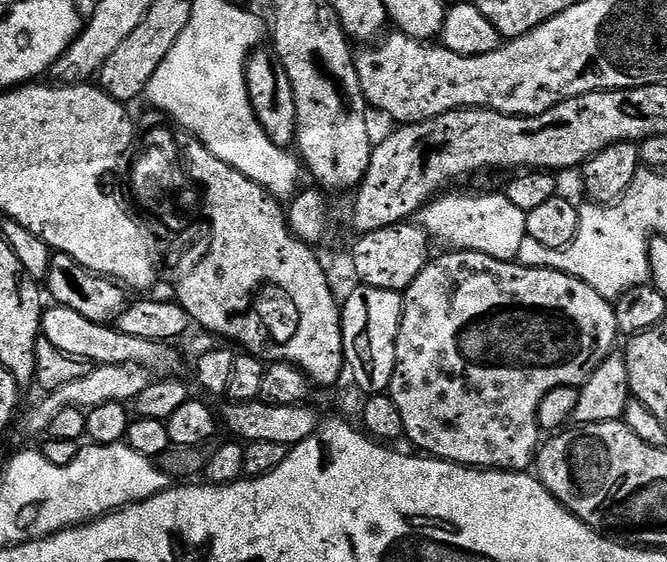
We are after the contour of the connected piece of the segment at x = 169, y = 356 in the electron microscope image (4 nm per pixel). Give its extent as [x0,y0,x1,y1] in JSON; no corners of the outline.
[40,304,180,378]

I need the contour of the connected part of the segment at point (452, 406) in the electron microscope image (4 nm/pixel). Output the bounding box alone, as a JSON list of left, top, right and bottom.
[387,250,618,473]

